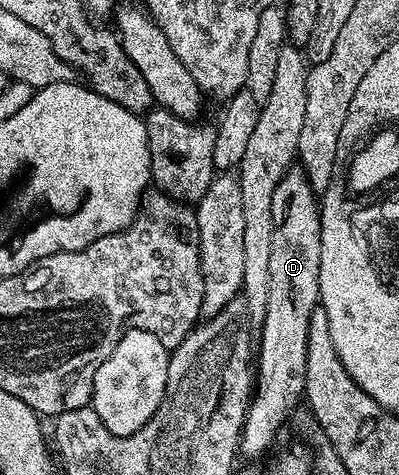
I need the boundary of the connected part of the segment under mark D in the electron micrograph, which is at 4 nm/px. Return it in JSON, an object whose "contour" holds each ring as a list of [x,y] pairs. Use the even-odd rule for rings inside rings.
{"contour":[[[293,167],[278,185],[278,191],[274,191],[274,244],[272,254],[270,254],[270,299],[266,302],[266,319],[258,327],[258,362],[255,364],[254,371],[254,392],[248,402],[248,413],[244,416],[244,426],[240,432],[239,456],[260,457],[276,441],[276,436],[280,433],[280,428],[289,424],[290,418],[301,404],[304,395],[304,384],[306,383],[306,338],[310,331],[310,315],[314,315],[314,307],[320,304],[320,268],[322,267],[322,218],[320,215],[321,202],[318,194],[313,191],[308,182],[308,176],[303,169]]]}

